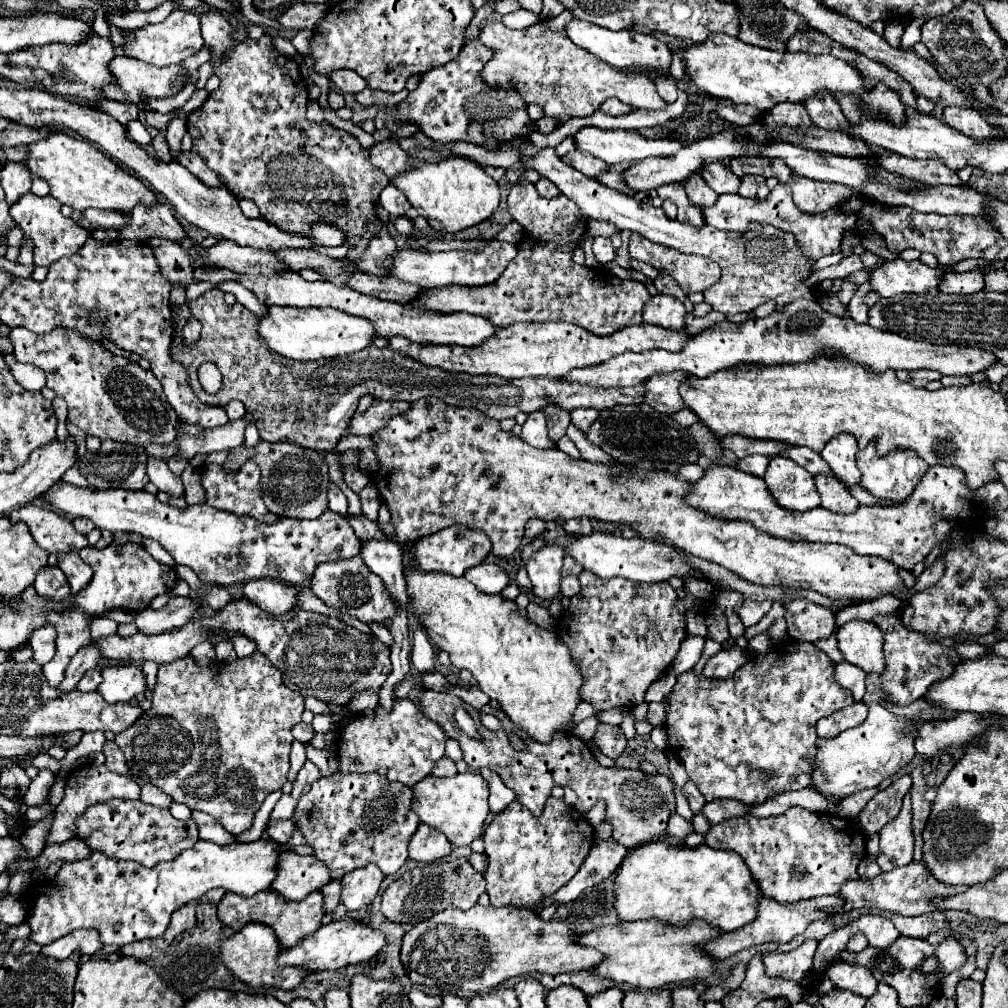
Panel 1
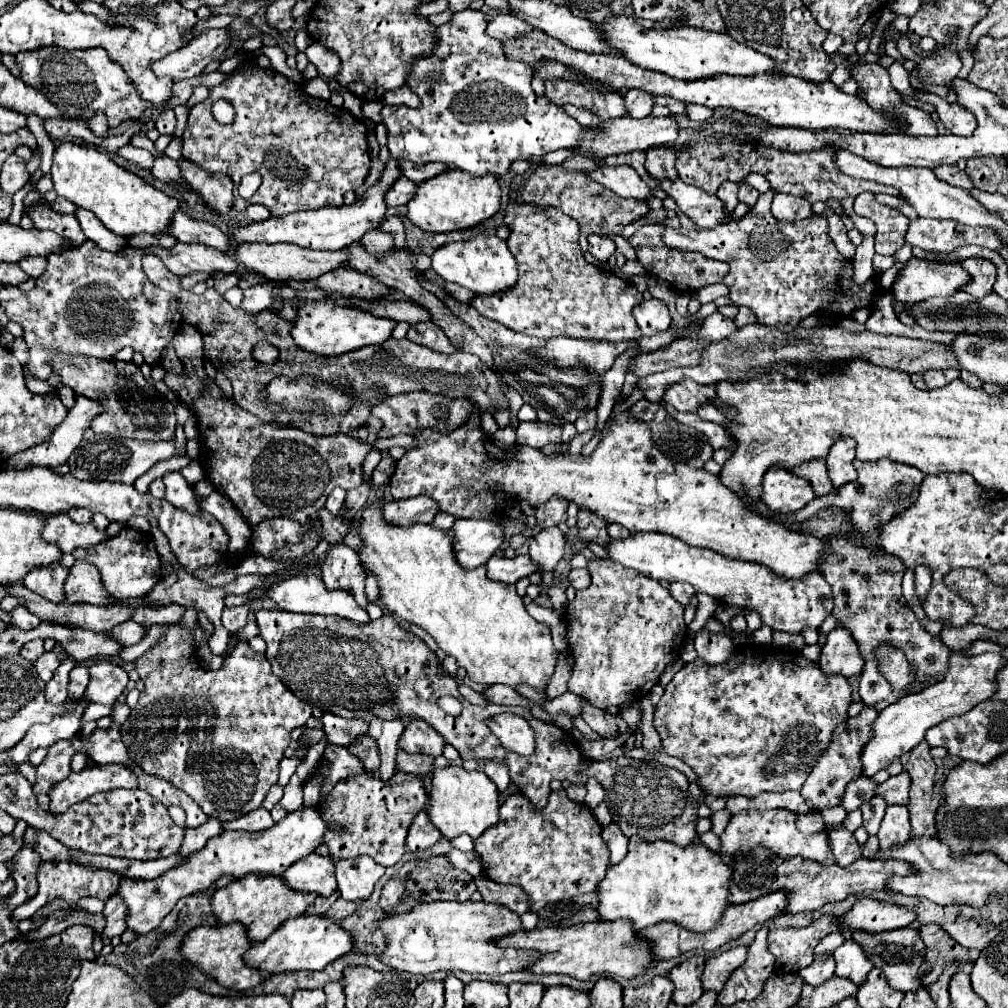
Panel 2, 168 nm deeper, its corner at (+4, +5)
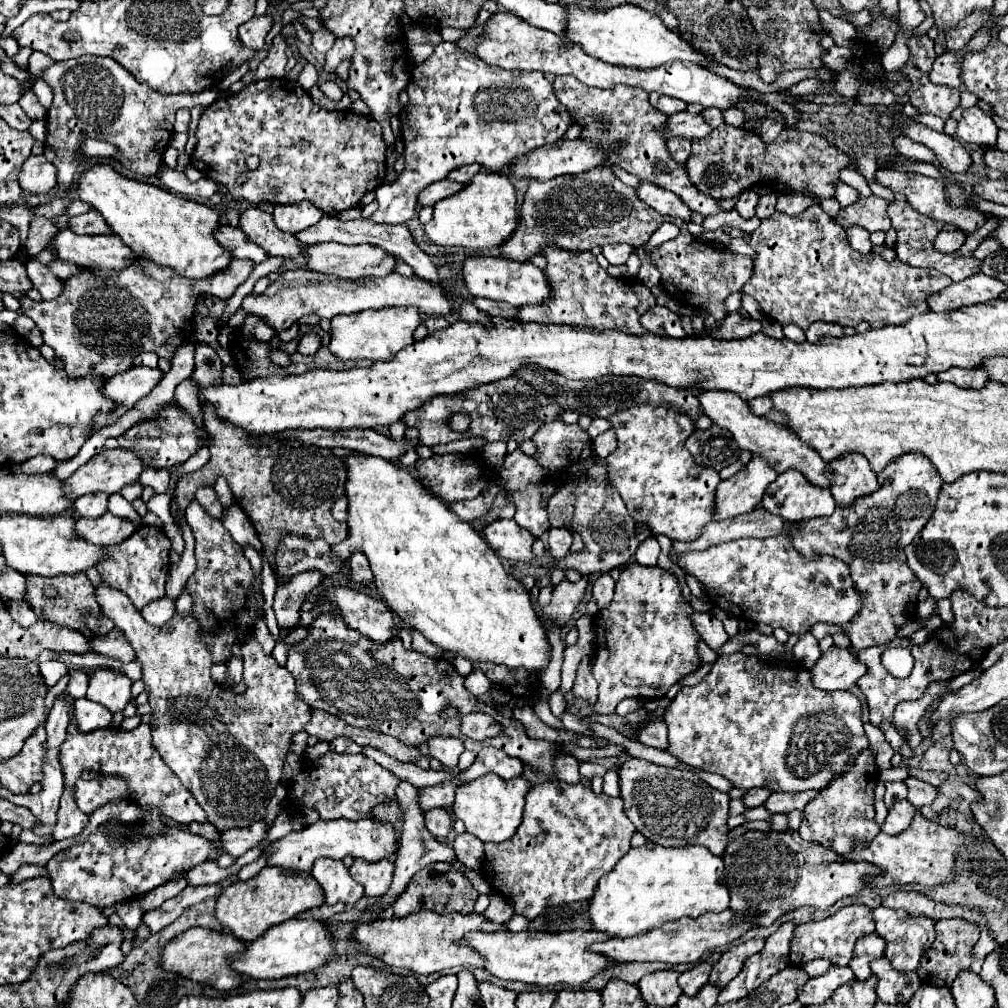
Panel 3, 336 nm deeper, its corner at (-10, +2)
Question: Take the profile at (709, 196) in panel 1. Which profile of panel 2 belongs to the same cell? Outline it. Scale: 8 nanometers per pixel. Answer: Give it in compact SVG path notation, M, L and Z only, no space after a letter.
M695 133L691 139L681 145L677 153L677 163L675 169L679 173L679 179L685 181L687 185L699 187L707 193L717 193L719 185L723 181L733 181L739 183L745 179L749 173L761 173L769 183L775 193L789 193L795 197L803 197L809 203L817 201L827 201L827 199L843 199L843 197L857 197L863 191L871 193L889 193L895 197L901 197L901 193L895 187L885 187L873 181L863 181L863 179L853 179L849 175L841 175L837 171L837 165L833 163L833 151L831 147L825 147L821 151L807 151L807 153L789 153L773 147L765 147L757 143L755 139L741 139L737 135L703 135Z

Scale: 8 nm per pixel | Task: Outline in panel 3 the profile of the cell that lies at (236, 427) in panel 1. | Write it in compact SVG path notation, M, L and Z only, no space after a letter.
M113 448L95 454L71 478L67 478L67 494L79 498L91 492L117 494L123 486L135 484L145 470L145 462L125 448Z

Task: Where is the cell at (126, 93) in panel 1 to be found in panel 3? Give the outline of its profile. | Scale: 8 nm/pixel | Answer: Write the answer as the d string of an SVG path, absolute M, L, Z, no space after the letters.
M255 16L249 22L239 26L239 40L241 46L251 48L251 50L261 50L265 44L265 36L273 26L271 16Z

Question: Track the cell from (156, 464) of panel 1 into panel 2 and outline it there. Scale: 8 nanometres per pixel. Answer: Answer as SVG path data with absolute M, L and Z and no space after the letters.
M167 473L163 477L165 483L165 499L169 503L173 503L173 507L189 513L189 515L197 515L197 511L201 511L201 507L197 505L193 487L183 479L181 473Z

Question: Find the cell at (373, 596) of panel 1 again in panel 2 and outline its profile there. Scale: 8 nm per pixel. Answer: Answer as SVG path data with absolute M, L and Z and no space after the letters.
M345 543L333 545L319 567L321 579L327 587L345 589L361 607L367 607L369 601L365 597L365 569L361 567L361 561L351 547Z

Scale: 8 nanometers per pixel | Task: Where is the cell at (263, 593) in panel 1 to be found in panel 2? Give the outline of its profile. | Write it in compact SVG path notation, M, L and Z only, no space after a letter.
M291 575L291 577L283 577L279 579L273 589L269 589L267 593L273 601L279 603L279 607L283 611L293 611L293 613L311 613L311 615L337 615L337 617L343 617L343 619L349 619L349 621L355 621L359 625L365 625L369 623L369 615L363 607L359 607L359 603L353 599L353 595L349 595L347 591L341 591L341 589L327 589L323 579L317 577L317 575Z

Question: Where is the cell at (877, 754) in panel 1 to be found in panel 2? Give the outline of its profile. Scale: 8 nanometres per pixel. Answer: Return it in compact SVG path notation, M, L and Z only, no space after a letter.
M957 651L951 653L949 661L951 661L949 671L943 681L927 687L921 693L905 695L897 703L889 705L887 709L883 709L879 713L879 717L873 725L873 739L865 745L865 749L861 753L863 775L871 777L879 769L885 769L891 759L909 753L915 745L919 745L923 741L929 727L939 725L947 717L963 715L969 709L973 709L973 705L977 705L985 699L991 699L991 695L995 695L995 691L997 691L995 677L1001 671L1001 667L1005 667L1005 663L1007 663L1007 659L1001 653L981 653L975 657L965 657Z

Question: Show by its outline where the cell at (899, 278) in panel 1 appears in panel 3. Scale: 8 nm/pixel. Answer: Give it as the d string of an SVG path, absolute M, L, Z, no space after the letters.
M973 274L961 282L953 282L941 292L935 292L927 298L927 304L933 312L943 314L951 310L959 310L963 306L971 306L975 302L987 302L997 298L1005 290L1005 284L989 278L985 274Z

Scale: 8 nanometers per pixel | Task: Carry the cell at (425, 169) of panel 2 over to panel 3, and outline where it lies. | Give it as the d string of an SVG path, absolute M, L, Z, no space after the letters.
M479 164L461 166L461 168L453 170L453 172L447 176L447 180L451 180L451 182L459 182L459 184L467 184L467 182L471 182L471 178L473 178L479 170L481 170L481 166L479 166Z

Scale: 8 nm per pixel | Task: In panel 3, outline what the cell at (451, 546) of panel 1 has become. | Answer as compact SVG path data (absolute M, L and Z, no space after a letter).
M497 520L485 526L483 536L499 558L509 562L529 562L533 558L533 536L515 520Z

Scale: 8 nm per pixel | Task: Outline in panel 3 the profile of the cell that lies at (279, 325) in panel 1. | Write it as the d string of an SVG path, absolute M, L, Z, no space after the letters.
M381 308L363 310L349 316L331 318L331 342L329 350L341 360L387 360L395 356L403 346L413 342L413 332L421 324L421 316L415 308Z

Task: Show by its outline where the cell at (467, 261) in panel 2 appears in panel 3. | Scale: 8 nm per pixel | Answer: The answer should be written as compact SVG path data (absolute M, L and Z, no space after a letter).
M469 256L463 262L463 282L469 294L503 300L513 306L535 306L549 298L549 286L541 268L531 262L515 262L505 256Z

